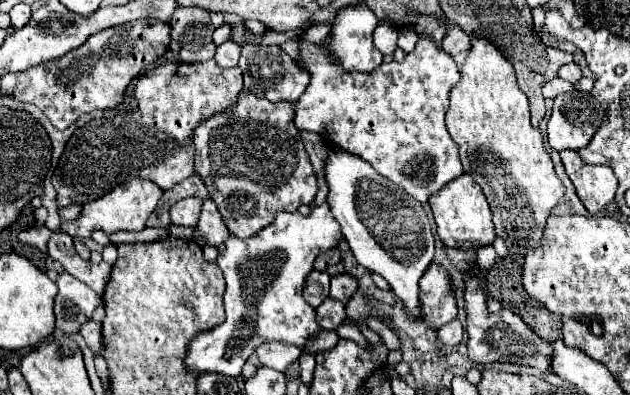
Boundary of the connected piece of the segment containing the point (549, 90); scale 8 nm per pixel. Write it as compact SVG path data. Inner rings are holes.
M552 78L550 82L544 84L542 94L544 94L546 100L552 100L552 98L556 98L558 94L568 92L568 90L572 90L572 84L570 84L570 82L566 82L566 80L562 80L562 78Z

